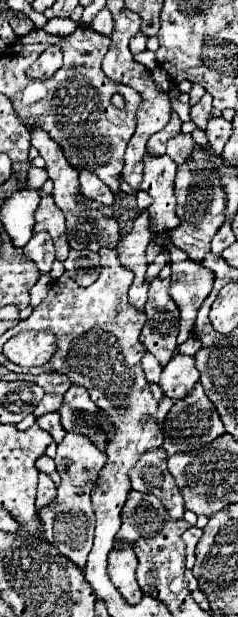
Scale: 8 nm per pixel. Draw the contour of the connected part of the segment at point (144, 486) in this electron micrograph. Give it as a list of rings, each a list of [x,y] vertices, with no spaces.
[[[161,447],[143,453],[143,457],[131,469],[129,477],[135,491],[155,493],[173,519],[183,517],[183,497],[173,481],[173,475],[167,469],[167,457]]]

